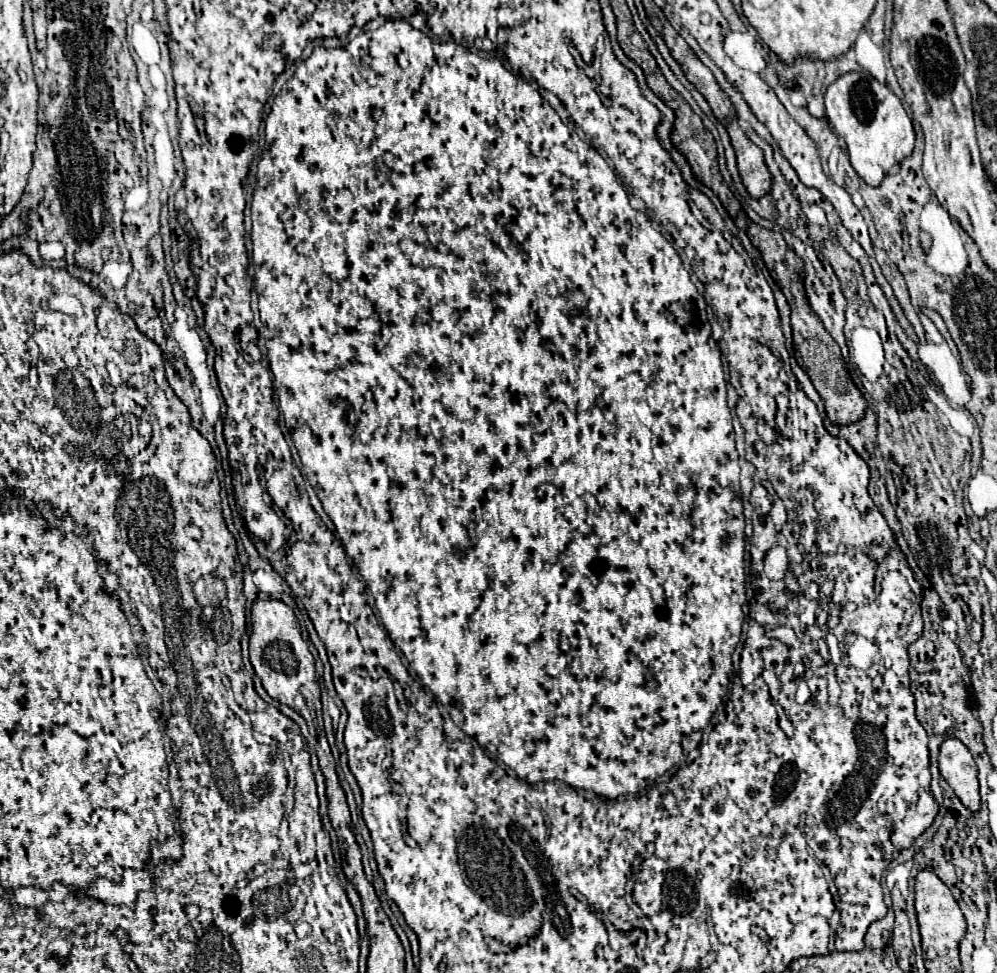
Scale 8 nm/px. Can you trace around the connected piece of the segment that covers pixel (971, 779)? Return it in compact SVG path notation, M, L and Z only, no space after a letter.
M948 738L940 746L938 768L942 778L950 784L954 794L962 800L962 804L976 812L980 808L978 794L978 770L972 754L958 738Z

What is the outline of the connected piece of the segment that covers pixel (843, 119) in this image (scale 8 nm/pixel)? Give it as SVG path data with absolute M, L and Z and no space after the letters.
M850 72L828 86L824 94L826 118L838 138L846 142L854 170L870 186L878 186L890 166L908 158L914 150L914 128L900 98L866 72Z

